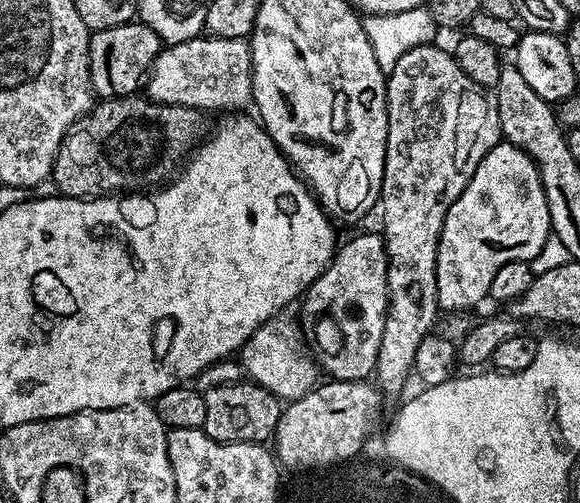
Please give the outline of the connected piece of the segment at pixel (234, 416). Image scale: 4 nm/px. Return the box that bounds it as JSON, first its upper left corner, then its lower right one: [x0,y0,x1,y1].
[202,381,282,443]

